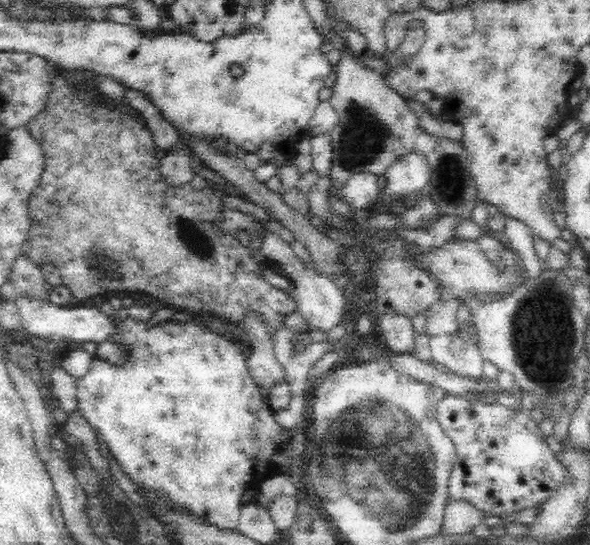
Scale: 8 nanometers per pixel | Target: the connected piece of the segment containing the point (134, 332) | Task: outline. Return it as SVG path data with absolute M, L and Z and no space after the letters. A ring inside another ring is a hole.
M114 314L108 315L110 330L106 334L106 340L119 350L117 359L98 359L94 357L88 374L76 382L78 410L82 416L96 430L101 444L107 446L114 458L123 466L128 476L132 475L138 481L148 480L148 484L156 484L158 488L164 488L166 492L172 492L174 501L188 503L194 511L204 513L212 523L231 529L237 528L239 510L241 505L241 494L244 487L257 487L258 483L270 474L270 458L272 454L279 452L283 446L289 443L286 429L280 428L273 419L268 405L265 405L265 392L243 371L244 355L238 345L228 341L227 338L217 336L196 326L196 324L176 324L162 322L160 324L149 324L144 318L116 318Z

